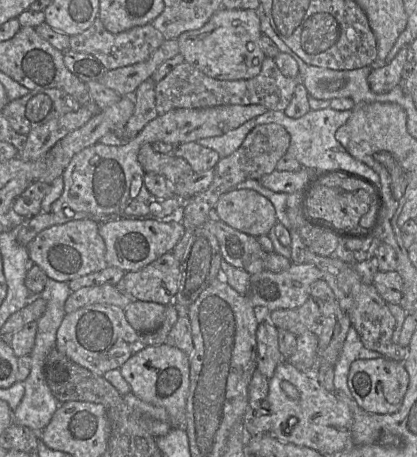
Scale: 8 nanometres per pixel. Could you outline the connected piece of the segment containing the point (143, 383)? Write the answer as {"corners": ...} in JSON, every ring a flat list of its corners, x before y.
{"corners":[[166,343,147,346,132,355,119,370,136,397,165,409,172,428,185,430,186,399,190,377,190,362,186,353]]}

